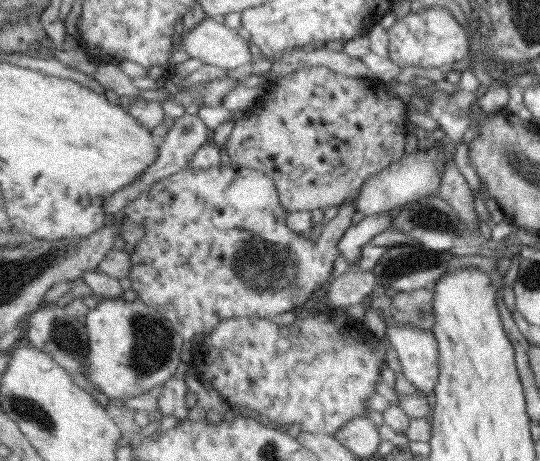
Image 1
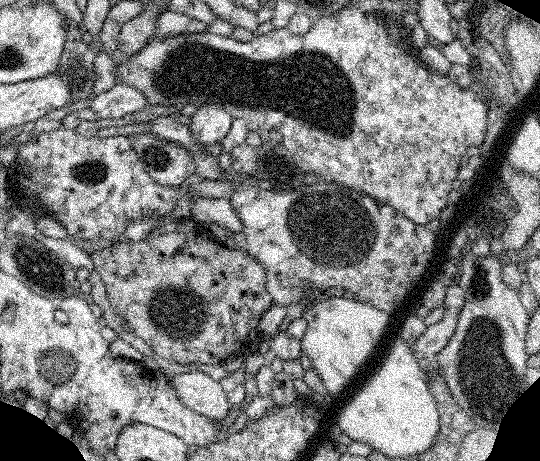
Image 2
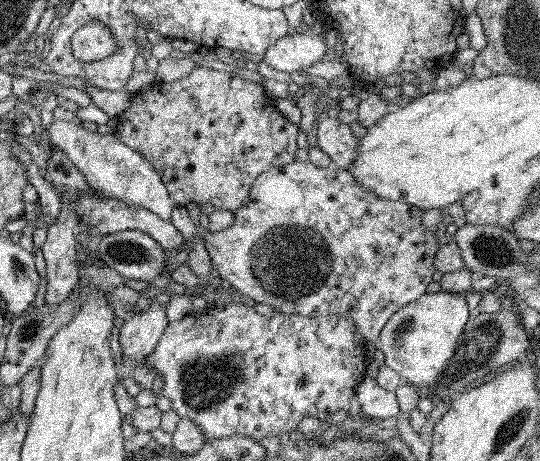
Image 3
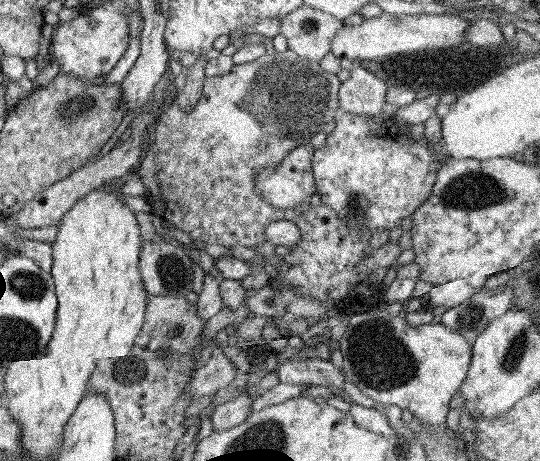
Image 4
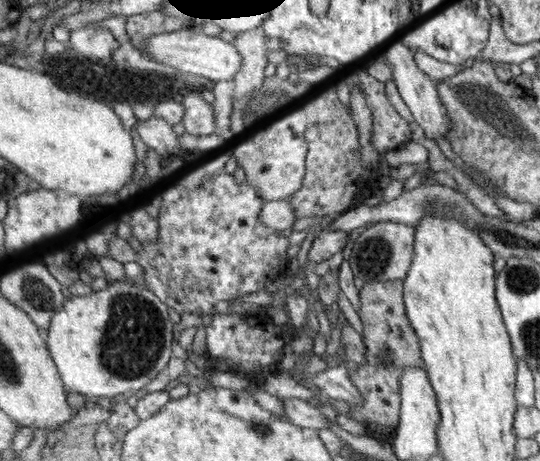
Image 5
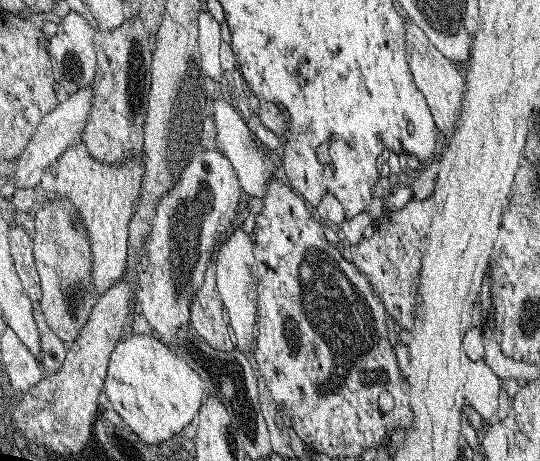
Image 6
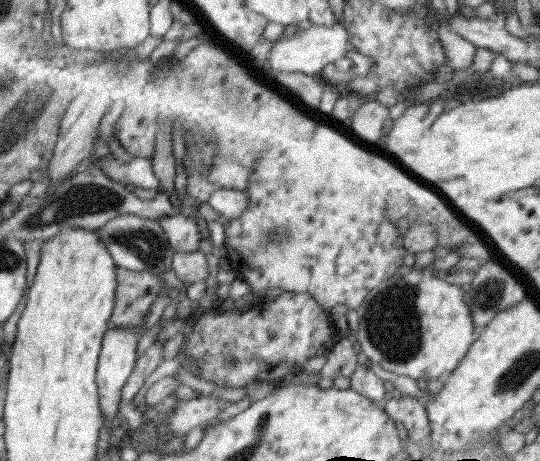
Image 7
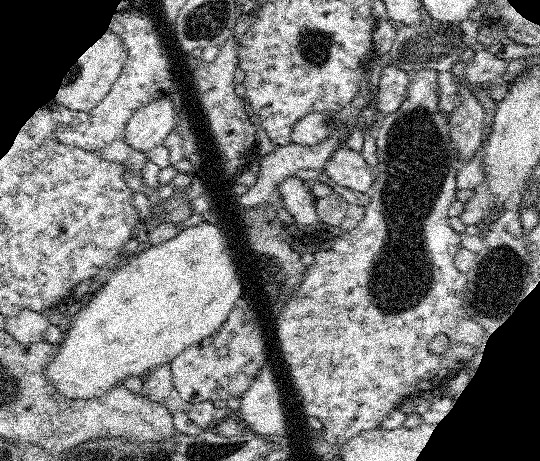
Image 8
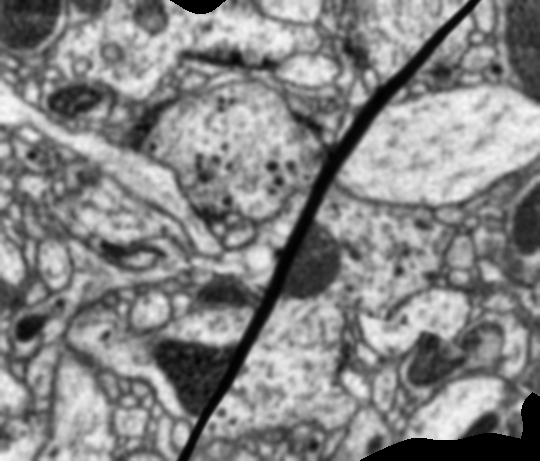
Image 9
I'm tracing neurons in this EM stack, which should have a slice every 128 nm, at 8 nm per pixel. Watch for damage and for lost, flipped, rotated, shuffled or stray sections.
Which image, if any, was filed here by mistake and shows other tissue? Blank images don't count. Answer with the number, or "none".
6

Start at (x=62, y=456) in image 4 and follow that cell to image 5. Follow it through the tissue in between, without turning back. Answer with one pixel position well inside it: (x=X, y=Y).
(x=417, y=439)

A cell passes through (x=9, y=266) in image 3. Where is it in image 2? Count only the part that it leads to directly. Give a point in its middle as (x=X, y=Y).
(x=4, y=105)

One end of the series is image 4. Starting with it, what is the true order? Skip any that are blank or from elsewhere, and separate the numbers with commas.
4, 5, 7, 1, 3, 9, 2, 8

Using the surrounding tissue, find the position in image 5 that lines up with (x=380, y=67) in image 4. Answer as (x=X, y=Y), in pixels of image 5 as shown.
(x=183, y=84)

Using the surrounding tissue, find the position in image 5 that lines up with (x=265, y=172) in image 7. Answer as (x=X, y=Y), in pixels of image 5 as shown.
(x=260, y=184)

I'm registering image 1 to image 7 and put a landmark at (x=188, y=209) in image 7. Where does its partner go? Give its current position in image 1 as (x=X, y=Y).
(x=330, y=231)

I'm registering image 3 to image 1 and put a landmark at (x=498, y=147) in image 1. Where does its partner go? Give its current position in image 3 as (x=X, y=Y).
(x=28, y=149)

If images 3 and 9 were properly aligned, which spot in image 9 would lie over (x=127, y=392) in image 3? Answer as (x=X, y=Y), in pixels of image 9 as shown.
(x=126, y=394)

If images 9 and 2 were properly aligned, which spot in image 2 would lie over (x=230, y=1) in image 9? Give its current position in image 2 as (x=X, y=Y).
(x=116, y=421)

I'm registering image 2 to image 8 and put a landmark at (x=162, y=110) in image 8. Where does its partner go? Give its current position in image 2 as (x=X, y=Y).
(x=179, y=379)

